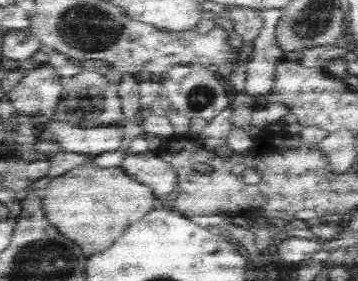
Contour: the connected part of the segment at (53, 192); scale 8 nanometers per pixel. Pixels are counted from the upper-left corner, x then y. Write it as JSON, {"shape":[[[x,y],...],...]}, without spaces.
{"shape":[[[96,164],[79,165],[68,173],[50,181],[44,191],[44,211],[48,221],[82,247],[84,255],[102,251],[114,245],[128,225],[140,221],[146,213],[159,207],[154,190],[132,178],[121,166],[99,167]]]}

